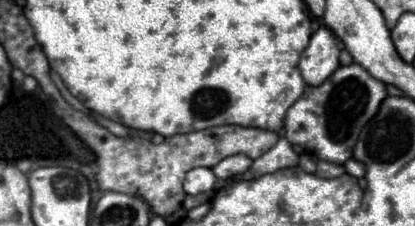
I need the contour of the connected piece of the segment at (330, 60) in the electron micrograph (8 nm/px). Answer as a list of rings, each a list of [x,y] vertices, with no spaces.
[[[320,28],[318,32],[312,34],[308,48],[302,52],[300,58],[300,72],[306,84],[310,86],[320,86],[332,72],[340,66],[338,62],[340,48],[338,40],[328,28]]]

